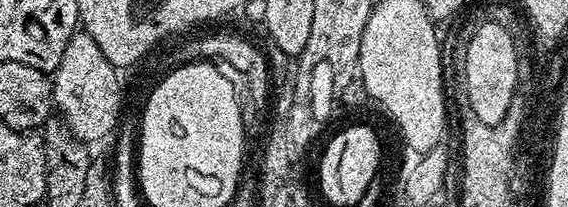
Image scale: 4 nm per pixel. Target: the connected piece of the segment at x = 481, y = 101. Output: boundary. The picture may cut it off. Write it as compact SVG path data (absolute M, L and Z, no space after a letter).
M499 22L481 24L464 45L466 50L466 100L474 111L477 123L499 124L512 102L517 86L517 68L520 65L520 48L514 45L514 36Z

